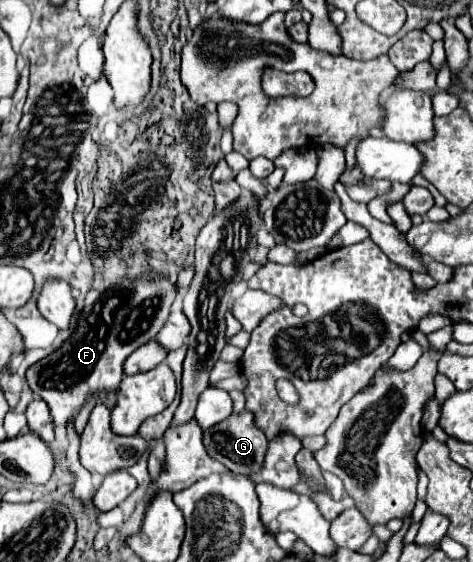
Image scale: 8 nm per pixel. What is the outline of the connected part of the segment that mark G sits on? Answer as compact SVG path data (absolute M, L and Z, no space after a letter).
M243 409L241 413L231 413L225 421L207 429L203 433L203 445L215 461L223 463L233 473L249 475L249 473L257 473L263 465L263 457L265 457L265 449L267 449L267 437L255 425L255 415L247 409Z

